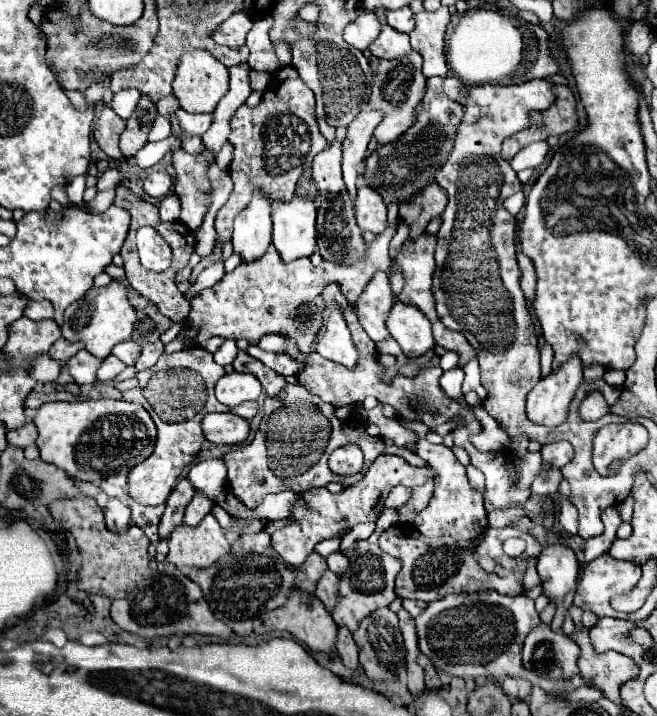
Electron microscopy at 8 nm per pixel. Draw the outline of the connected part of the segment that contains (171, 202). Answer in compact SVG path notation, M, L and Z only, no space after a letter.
M166 196L160 202L160 218L164 222L176 222L180 218L180 202L176 196Z

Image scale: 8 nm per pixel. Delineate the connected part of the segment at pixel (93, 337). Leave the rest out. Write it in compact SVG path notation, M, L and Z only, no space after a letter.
M114 280L106 288L90 288L78 302L70 304L64 312L62 338L70 342L82 342L84 348L96 358L104 360L110 356L112 348L130 338L136 322L136 312L126 298L126 288L122 282Z

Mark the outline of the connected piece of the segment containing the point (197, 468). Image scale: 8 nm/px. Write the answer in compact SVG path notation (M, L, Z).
M208 458L194 464L188 478L196 490L202 490L208 498L216 500L220 490L226 486L226 464L222 458Z

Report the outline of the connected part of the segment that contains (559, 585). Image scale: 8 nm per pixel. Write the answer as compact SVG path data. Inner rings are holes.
M562 544L542 548L538 556L538 574L544 586L544 594L550 596L550 600L560 602L564 594L574 586L578 568L580 564L572 548Z

